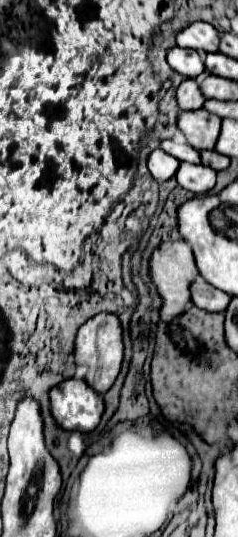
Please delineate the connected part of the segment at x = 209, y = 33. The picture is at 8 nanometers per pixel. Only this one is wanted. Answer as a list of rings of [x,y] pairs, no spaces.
[[[195,21],[177,33],[177,45],[195,49],[199,53],[201,51],[203,53],[217,51],[219,49],[219,33],[215,31],[213,25],[209,25],[205,21]]]

